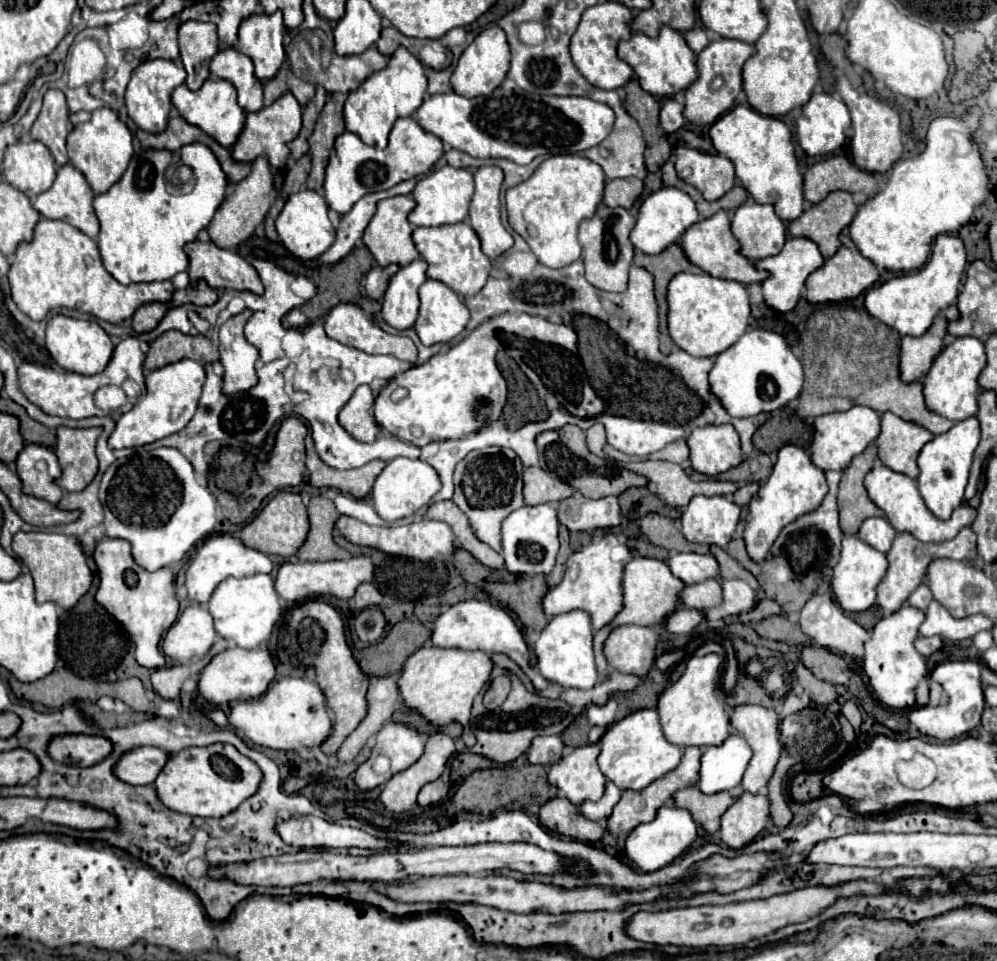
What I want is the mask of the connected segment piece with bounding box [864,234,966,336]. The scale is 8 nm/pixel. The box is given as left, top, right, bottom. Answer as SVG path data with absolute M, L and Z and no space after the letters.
M942 234L936 238L932 258L924 268L920 268L914 274L904 274L870 288L866 292L864 306L874 318L898 330L900 336L922 336L922 332L930 328L934 316L956 302L964 266L966 266L966 248L962 240L956 236Z

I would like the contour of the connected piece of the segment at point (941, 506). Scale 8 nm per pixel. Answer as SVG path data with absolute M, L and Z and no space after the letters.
M972 416L962 422L956 422L948 432L934 436L934 440L930 440L918 456L920 494L926 506L942 520L946 520L952 514L952 510L964 502L964 488L968 484L968 472L972 466L972 456L978 446L978 440L980 440L980 424Z

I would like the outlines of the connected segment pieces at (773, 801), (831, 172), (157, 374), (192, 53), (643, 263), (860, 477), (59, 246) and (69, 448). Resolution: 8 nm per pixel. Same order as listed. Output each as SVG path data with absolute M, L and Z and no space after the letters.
M770 780L770 784L768 784L768 788L770 788L770 792L768 792L770 816L778 828L786 828L792 822L792 812L790 812L788 802L784 800L784 796L780 792L780 782L782 780Z
M832 156L808 168L804 174L804 198L810 204L818 204L830 192L864 192L874 196L878 192L878 180L874 174L860 170L846 156Z
M180 360L180 362L168 364L160 370L148 372L146 396L130 412L126 412L118 418L116 430L112 432L108 446L112 450L144 446L144 444L152 444L156 440L162 440L162 438L186 428L186 424L192 420L192 416L198 408L204 378L206 378L204 366L194 360Z
M184 22L178 30L178 46L182 64L188 72L186 86L198 90L208 80L208 64L218 52L216 26L212 22Z
M672 244L662 254L648 256L644 252L634 254L634 264L640 268L646 268L654 276L654 292L658 302L658 318L660 318L660 348L664 354L670 354L674 348L668 332L666 332L666 286L670 278L678 272L700 272L684 254L680 244Z
M870 444L860 456L852 460L852 464L842 474L838 508L840 508L840 526L846 536L856 534L866 518L884 516L884 512L870 500L864 486L864 478L874 468L876 460L878 450L874 444Z
M46 218L36 224L34 240L18 246L8 272L8 282L16 306L36 322L44 320L54 308L76 308L110 324L120 324L132 318L142 304L164 304L176 290L170 280L122 286L102 266L96 240L62 220Z
M60 426L58 428L58 442L56 442L56 456L62 466L62 476L58 480L60 488L70 492L80 492L94 480L98 472L98 458L96 458L96 440L102 428L86 428L74 430Z

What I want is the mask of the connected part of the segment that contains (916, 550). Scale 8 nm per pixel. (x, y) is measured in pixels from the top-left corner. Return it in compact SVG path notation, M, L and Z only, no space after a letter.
M962 528L960 534L954 540L948 542L920 542L914 536L910 536L908 532L898 532L896 540L890 548L888 556L888 572L884 582L878 586L878 606L886 612L886 614L894 614L898 608L904 606L904 602L910 598L910 594L922 584L928 564L936 558L958 558L958 560L970 560L970 546L972 546L972 560L976 558L976 534L972 532L972 528Z

